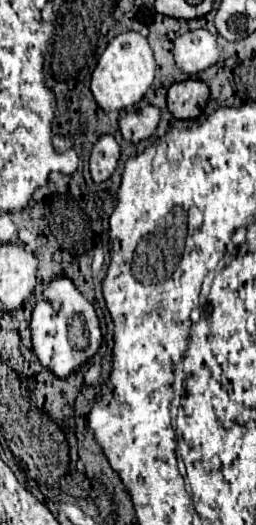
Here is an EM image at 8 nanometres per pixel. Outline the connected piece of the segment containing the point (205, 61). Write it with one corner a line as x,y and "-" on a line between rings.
208,30
186,32
174,42
173,55
176,66
184,74
194,76
198,72
204,72
218,62
216,36
212,36

